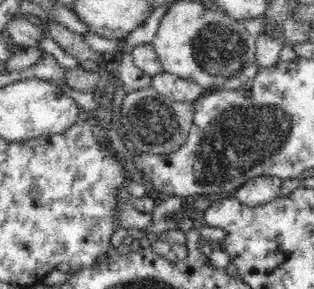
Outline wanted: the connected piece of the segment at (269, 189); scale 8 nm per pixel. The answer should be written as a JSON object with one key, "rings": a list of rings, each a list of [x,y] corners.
{"rings":[[[275,175],[255,176],[235,188],[234,197],[247,206],[262,205],[279,197],[281,186],[282,179]]]}

